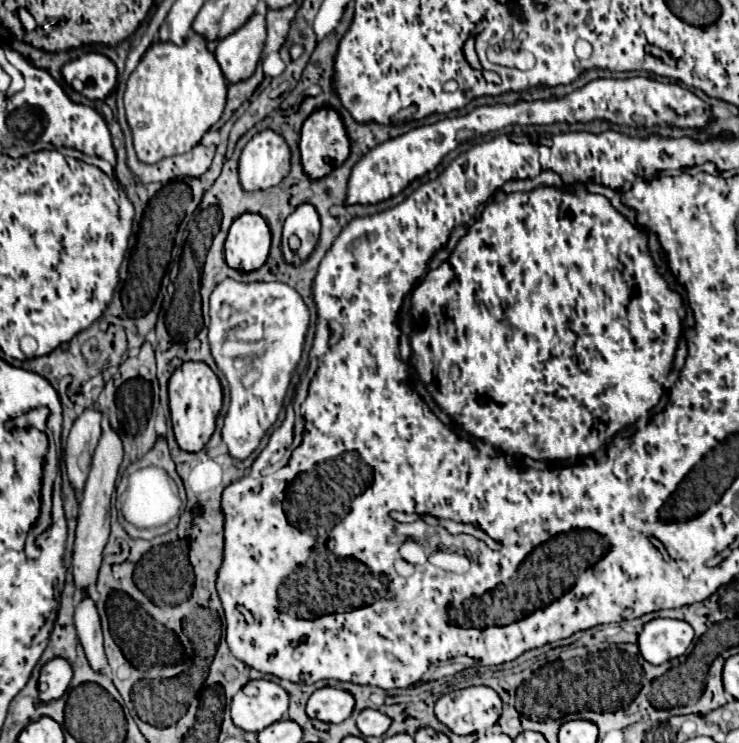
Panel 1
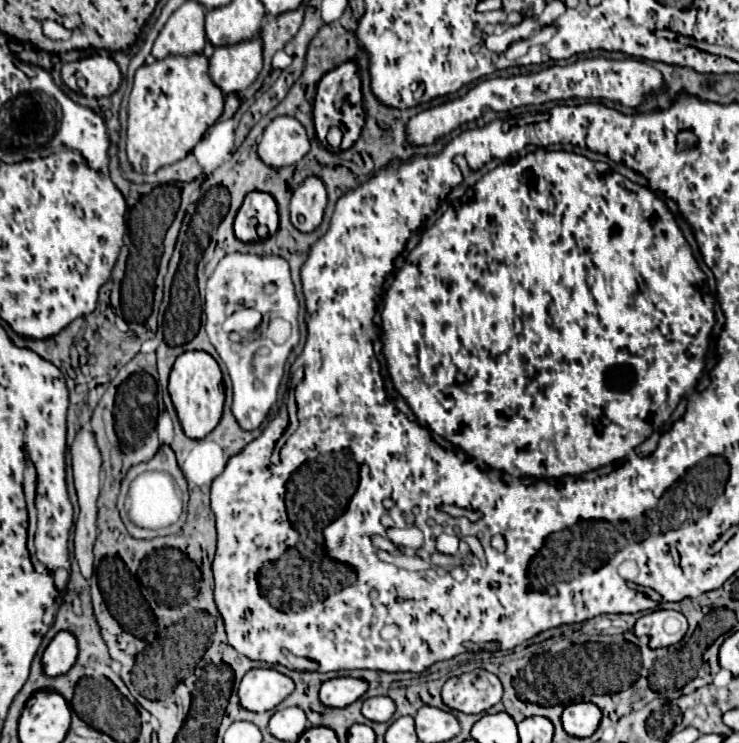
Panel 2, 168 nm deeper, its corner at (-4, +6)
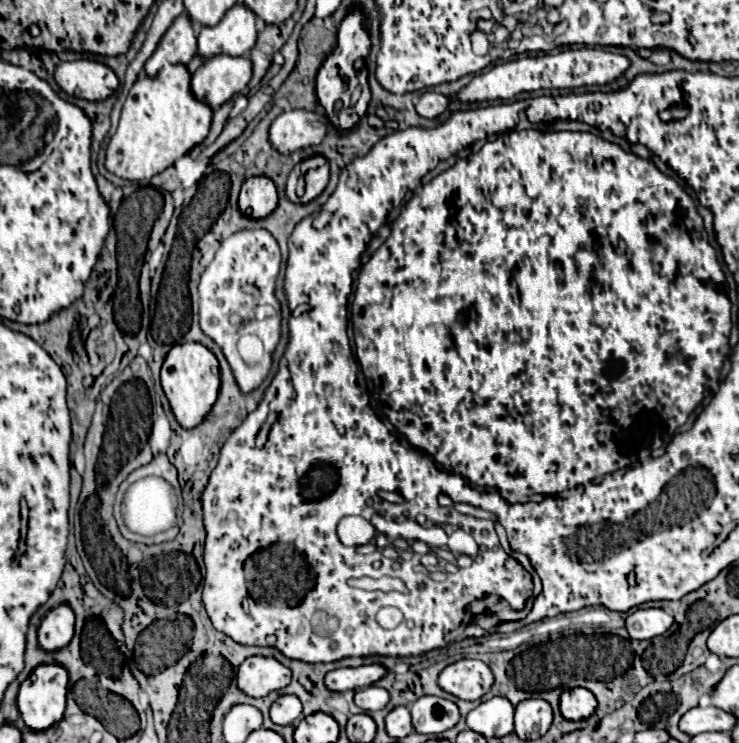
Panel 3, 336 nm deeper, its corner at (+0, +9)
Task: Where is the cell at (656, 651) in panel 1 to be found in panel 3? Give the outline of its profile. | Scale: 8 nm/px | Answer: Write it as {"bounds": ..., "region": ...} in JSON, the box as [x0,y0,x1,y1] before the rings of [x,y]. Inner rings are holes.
{"bounds":[626,608,674,640],"region":[[[638,608],[628,614],[626,630],[630,638],[650,640],[664,634],[674,624],[674,618],[660,608]]]}

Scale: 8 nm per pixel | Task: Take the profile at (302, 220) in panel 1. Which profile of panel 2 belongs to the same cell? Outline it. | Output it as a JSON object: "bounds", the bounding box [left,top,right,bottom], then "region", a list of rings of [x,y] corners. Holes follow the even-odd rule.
{"bounds":[290,177,326,233],"region":[[[308,177],[300,187],[294,189],[290,201],[290,221],[302,233],[312,233],[324,215],[326,189],[320,179]]]}

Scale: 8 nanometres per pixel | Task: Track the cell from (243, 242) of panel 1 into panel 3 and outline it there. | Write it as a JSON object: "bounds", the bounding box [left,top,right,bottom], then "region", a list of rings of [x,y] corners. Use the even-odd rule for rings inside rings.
{"bounds":[240,176,278,218],"region":[[[252,176],[242,184],[240,210],[250,218],[266,218],[278,204],[276,184],[266,176]]]}

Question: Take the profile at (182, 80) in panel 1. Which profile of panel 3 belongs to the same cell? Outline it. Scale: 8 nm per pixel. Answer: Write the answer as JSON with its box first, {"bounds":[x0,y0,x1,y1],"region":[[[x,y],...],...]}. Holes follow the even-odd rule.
{"bounds":[104,66,212,180],"region":[[[164,66],[156,78],[146,76],[132,86],[118,130],[106,146],[104,166],[124,180],[148,180],[198,146],[208,136],[210,118],[212,110],[190,92],[190,72],[186,66]]]}

